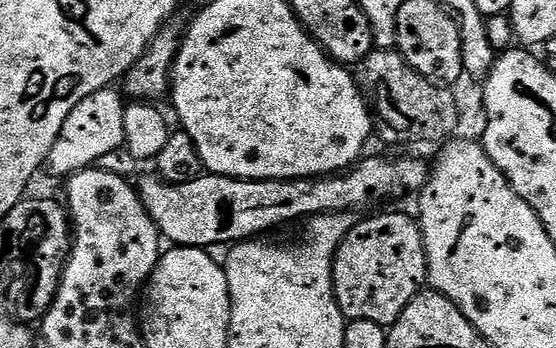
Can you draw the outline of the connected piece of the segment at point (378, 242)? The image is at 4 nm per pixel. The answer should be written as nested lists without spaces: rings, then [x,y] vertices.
[[[376,214],[373,218],[357,221],[356,226],[342,240],[336,258],[332,262],[332,283],[338,304],[345,319],[357,322],[370,320],[374,324],[390,328],[402,316],[406,304],[425,289],[428,281],[428,261],[420,223],[408,214]]]

